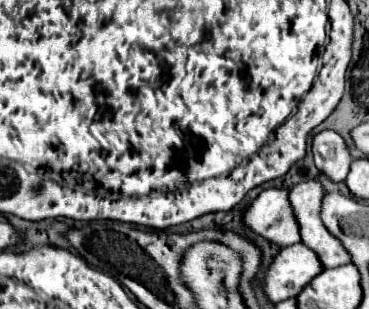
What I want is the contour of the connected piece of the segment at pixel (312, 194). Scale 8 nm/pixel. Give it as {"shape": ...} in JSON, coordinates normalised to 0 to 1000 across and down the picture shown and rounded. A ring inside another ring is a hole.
{"shape":[[[864,579],[810,592],[789,612],[789,663],[799,670],[799,702],[810,709],[816,780],[864,825],[881,871],[897,871],[951,851],[951,819],[886,748],[870,715],[875,638],[881,612]]]}

